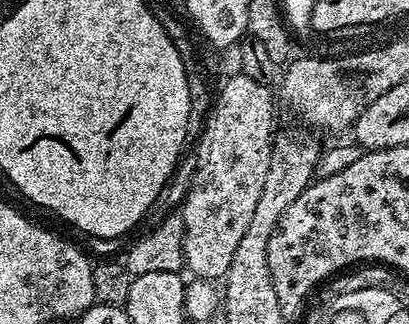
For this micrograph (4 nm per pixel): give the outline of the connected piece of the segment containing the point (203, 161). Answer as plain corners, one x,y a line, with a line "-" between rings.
239,74
237,76
231,76
229,78
226,78
224,82
221,84
221,92
218,93
216,92
215,98
212,100
211,106
203,120
203,130
200,132
201,135
201,152
198,153
197,155
197,168
194,169
193,171
193,184
190,185
189,187
189,192
186,193
185,195
185,200
182,201
181,203
181,215
179,214
179,222
181,225
181,257
183,260
183,267
184,270
189,270
191,274
193,274
193,277
196,277
198,280
201,281
217,281
220,280
222,277
225,276
227,273
227,269
229,268
229,265
231,263
231,257
235,257
235,249
239,245
239,241
243,237
243,233
247,233
247,225
251,225
251,216
255,214
255,205
259,205
259,193
263,193
263,180
264,178
267,177
267,165
269,164
270,161
270,155
271,155
271,149
273,148
273,137
275,134
275,126
273,127
273,97
275,101
275,95
273,92
273,95
271,92
269,92
270,88
266,86
264,83
260,83
259,81
251,81
251,77
247,77
246,75

